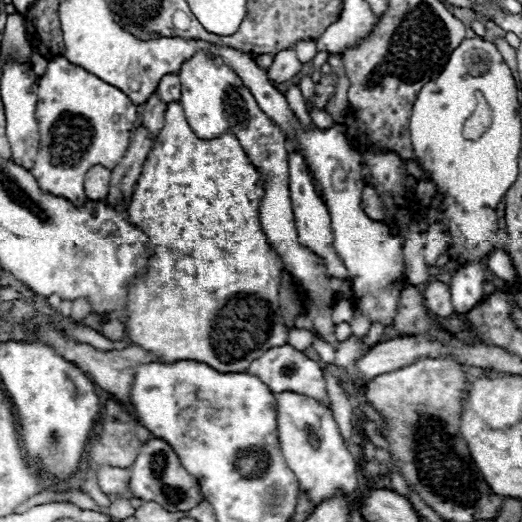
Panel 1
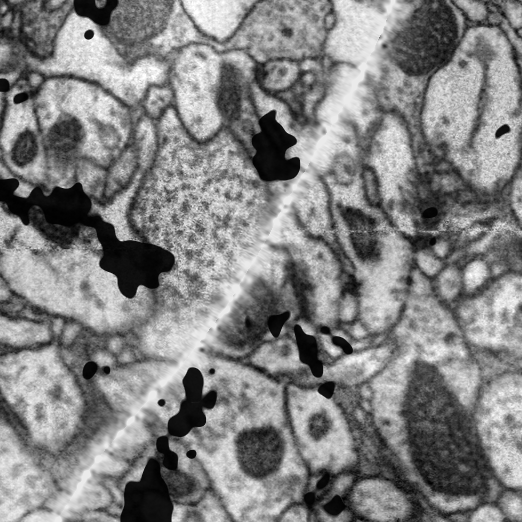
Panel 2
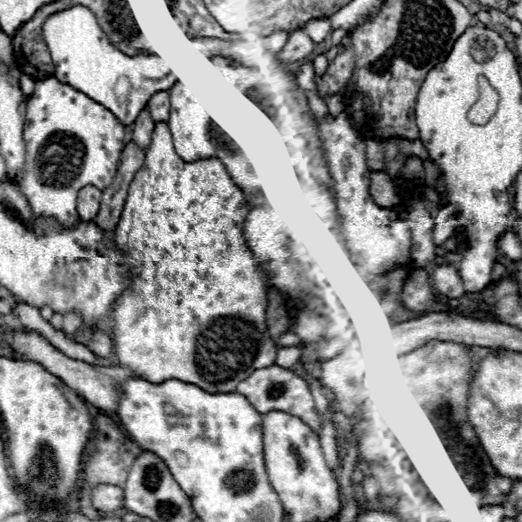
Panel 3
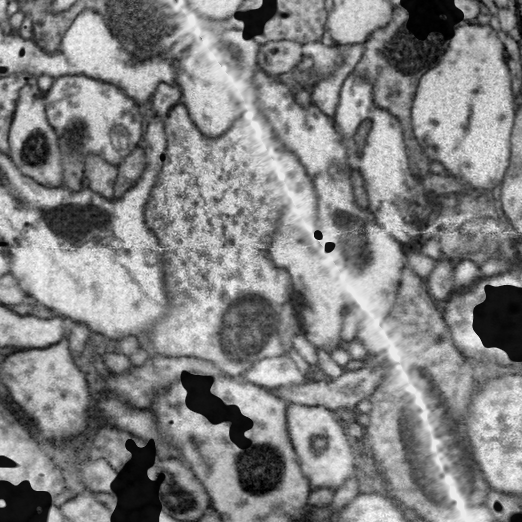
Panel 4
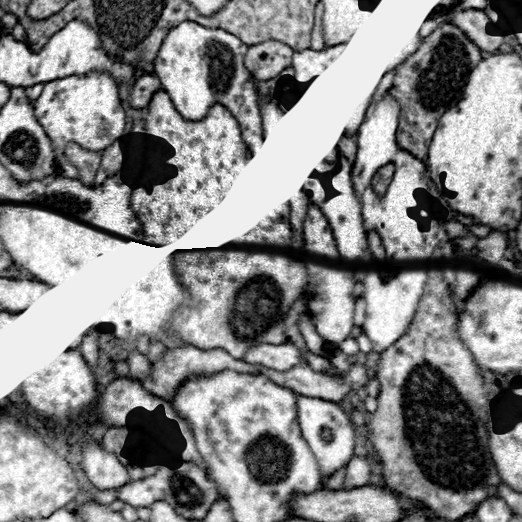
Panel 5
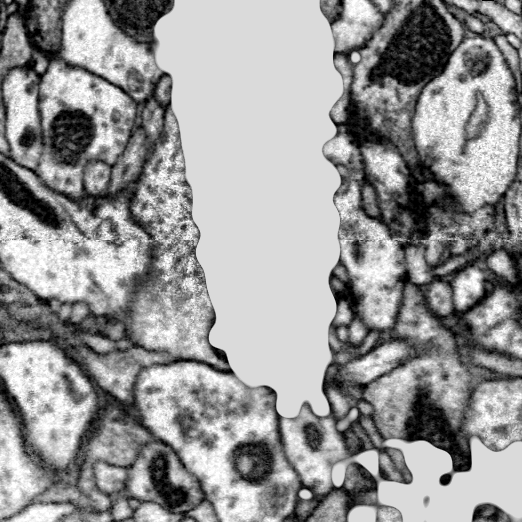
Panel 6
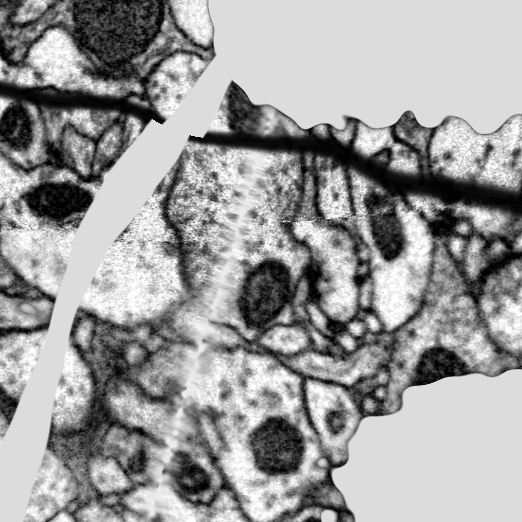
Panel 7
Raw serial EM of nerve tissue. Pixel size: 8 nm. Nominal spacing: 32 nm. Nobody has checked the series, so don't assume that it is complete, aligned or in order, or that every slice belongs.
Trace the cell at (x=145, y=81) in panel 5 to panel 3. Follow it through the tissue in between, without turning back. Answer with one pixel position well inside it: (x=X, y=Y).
(x=158, y=107)

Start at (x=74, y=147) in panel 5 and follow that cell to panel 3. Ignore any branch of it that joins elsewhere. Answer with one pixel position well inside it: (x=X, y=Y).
(x=89, y=202)

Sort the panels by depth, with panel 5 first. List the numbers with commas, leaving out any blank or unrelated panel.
5, 7, 4, 2, 6, 1, 3

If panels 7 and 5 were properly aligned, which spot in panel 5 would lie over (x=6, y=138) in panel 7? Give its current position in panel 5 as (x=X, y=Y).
(x=9, y=154)

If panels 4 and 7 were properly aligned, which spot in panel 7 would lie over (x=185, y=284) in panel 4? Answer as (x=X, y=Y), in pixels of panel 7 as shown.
(x=203, y=273)

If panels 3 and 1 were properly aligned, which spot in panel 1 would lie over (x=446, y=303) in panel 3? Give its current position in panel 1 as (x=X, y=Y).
(x=435, y=321)

